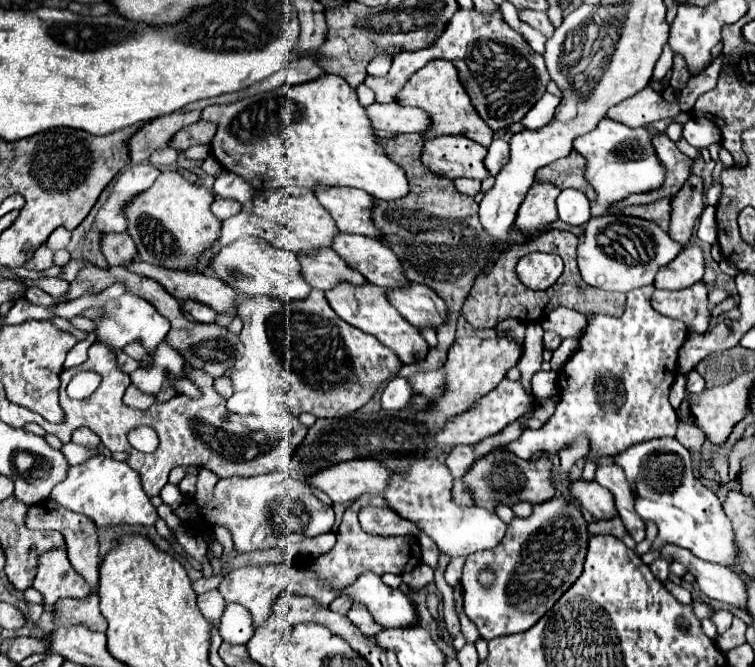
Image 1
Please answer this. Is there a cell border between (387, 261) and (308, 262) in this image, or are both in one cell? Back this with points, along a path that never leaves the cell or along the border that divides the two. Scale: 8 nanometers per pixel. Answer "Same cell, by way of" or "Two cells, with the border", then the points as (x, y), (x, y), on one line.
Two cells, with the border (331, 248), (352, 269), (356, 269), (356, 271), (359, 271), (367, 278), (369, 284)

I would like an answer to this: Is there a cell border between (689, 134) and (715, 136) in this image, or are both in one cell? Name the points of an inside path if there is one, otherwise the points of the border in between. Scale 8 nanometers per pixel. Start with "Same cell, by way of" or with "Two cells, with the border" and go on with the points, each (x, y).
Same cell, by way of (701, 133)

